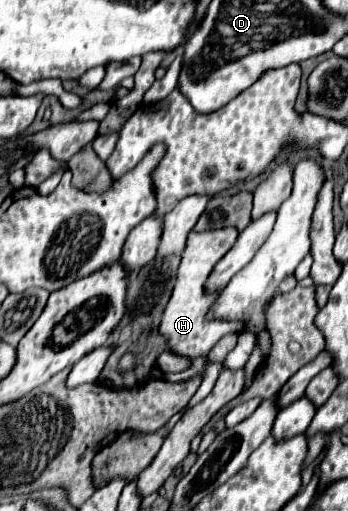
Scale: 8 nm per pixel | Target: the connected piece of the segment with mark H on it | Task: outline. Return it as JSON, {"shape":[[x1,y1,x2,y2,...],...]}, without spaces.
{"shape":[[223,227,223,229,211,229,211,231,191,231,187,239,187,247,183,251,183,259,177,273,177,283,173,289,173,295,167,303,167,309,163,313,159,333,167,339,169,349,177,355,185,355,189,359,195,359,203,353,209,353,215,343,227,335,227,333,241,333,243,321,205,321,207,311,217,301,217,293,209,293,205,287,205,281,217,261,233,247,237,239,237,229]]}

